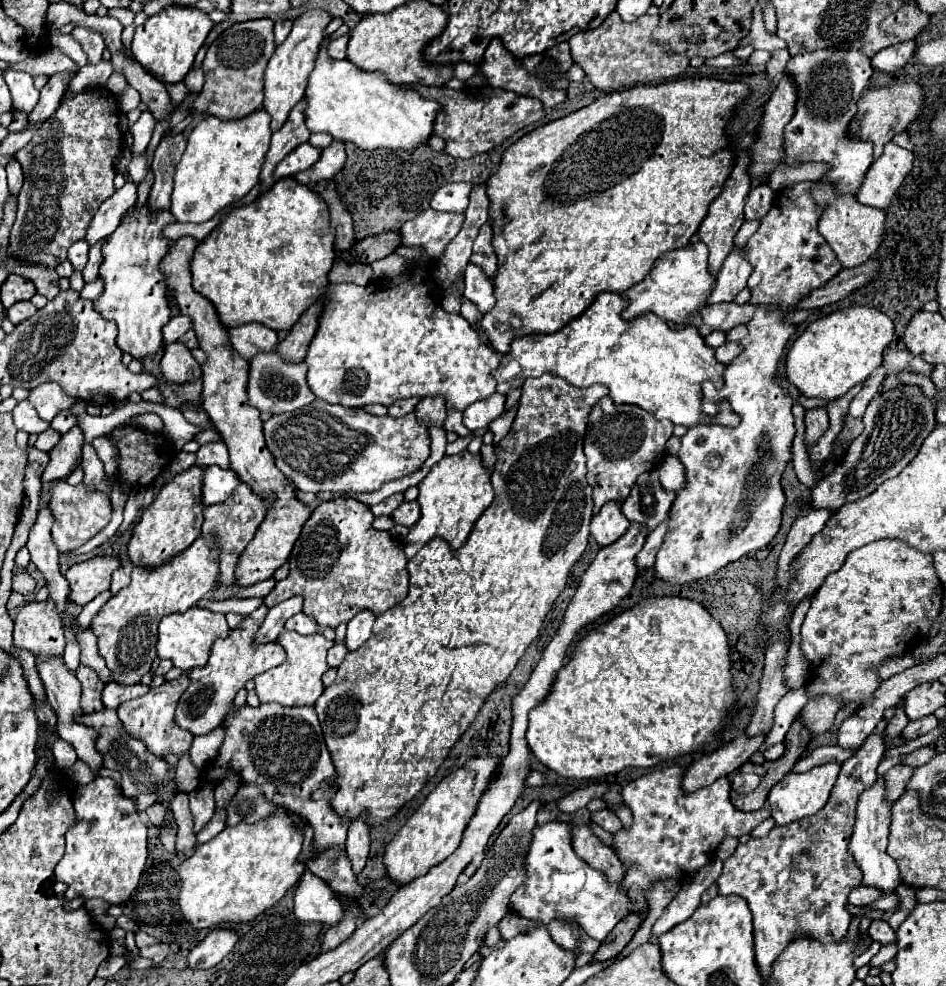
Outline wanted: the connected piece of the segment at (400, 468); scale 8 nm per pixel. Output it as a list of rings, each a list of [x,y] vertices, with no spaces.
[[[315,400],[309,406],[277,414],[265,422],[265,440],[275,458],[277,468],[301,490],[301,492],[375,492],[385,482],[409,476],[417,472],[423,462],[429,458],[429,434],[427,428],[415,418],[415,414],[407,414],[403,418],[391,416],[371,416],[361,408],[345,408],[337,404],[329,404],[323,400]]]

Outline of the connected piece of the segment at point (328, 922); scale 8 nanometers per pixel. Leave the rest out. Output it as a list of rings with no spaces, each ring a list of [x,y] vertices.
[[[305,870],[299,886],[295,888],[295,916],[303,922],[309,918],[319,920],[325,926],[337,926],[343,918],[343,906],[335,900],[333,890],[319,876]]]

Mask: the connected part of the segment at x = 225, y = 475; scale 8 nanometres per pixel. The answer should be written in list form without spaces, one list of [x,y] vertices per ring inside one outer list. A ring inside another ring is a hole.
[[[209,466],[205,470],[205,478],[203,478],[203,502],[205,502],[205,506],[225,502],[235,492],[235,488],[239,484],[241,484],[241,480],[231,468],[225,470],[221,466]]]

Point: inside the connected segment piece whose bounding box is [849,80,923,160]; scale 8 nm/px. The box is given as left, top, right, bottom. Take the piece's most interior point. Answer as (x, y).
(881, 113)

